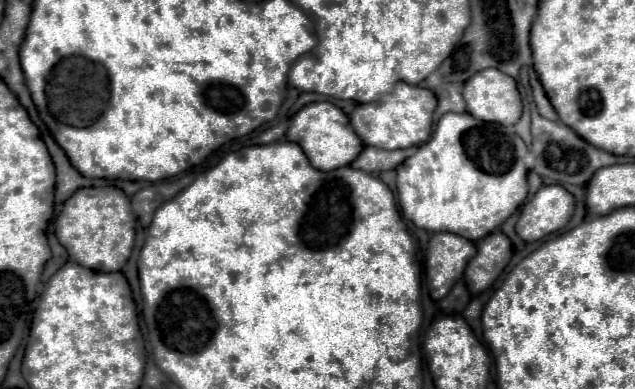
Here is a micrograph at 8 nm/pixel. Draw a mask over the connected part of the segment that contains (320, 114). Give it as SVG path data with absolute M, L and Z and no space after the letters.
M314 102L314 104L304 106L292 118L286 138L290 142L300 144L302 150L306 152L310 164L314 164L314 168L324 170L324 172L330 172L340 166L348 166L364 150L364 144L358 138L358 134L352 130L348 116L332 102Z

